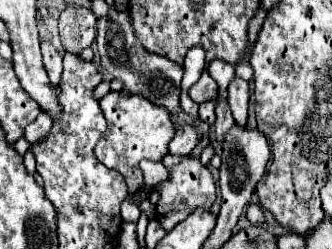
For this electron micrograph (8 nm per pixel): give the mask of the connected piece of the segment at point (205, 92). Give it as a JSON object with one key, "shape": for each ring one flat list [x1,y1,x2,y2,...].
{"shape":[[204,69,204,71,202,71,202,77,190,87,188,95,192,97,192,101,204,103,204,101,210,101,210,99,216,97,216,89,218,89,216,81,214,81,214,79,210,77,210,73]]}

